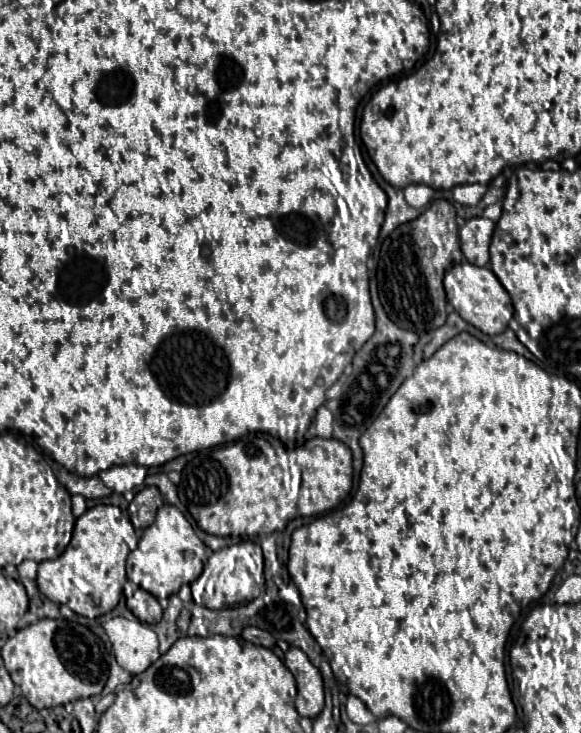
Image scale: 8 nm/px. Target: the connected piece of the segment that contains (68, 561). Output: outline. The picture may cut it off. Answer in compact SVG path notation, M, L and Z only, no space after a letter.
M95 505L75 521L67 549L57 559L39 563L37 587L49 601L67 605L77 615L89 619L105 615L119 603L127 581L125 559L138 542L139 537L124 511L113 505Z

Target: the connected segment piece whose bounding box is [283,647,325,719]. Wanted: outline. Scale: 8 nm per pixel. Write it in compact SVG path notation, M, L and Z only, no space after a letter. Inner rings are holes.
M289 647L285 653L287 669L293 673L297 681L297 697L295 697L295 709L301 717L317 717L323 709L323 679L319 669L307 659L307 655L297 649Z

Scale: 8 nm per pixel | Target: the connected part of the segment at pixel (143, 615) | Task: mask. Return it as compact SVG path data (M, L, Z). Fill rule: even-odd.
M127 583L125 585L125 599L127 599L129 611L139 621L149 623L149 625L155 625L155 623L161 621L163 609L161 609L161 605L157 603L157 599L151 593L147 593L147 591L143 591L143 589Z

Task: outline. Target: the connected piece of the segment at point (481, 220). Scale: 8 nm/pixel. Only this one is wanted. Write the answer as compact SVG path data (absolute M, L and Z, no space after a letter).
M473 217L461 227L461 251L469 263L479 267L485 267L489 263L489 243L493 229L495 223L485 217Z

